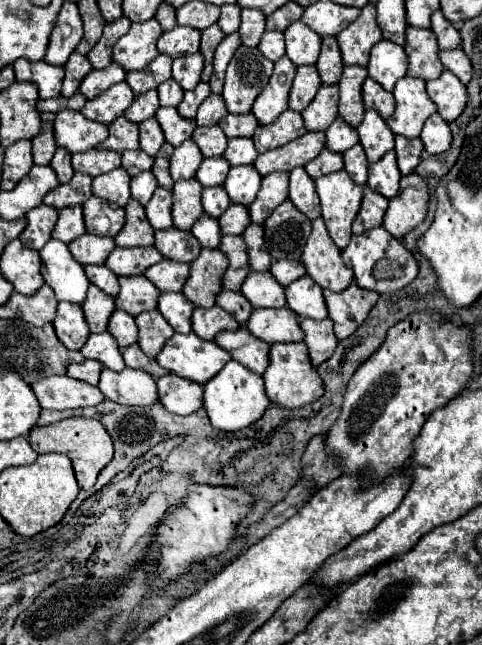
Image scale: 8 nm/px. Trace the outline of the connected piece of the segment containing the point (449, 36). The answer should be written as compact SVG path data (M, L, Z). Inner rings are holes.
M436 11L432 15L432 31L438 37L440 49L456 49L460 47L460 33L458 29L442 15L442 11Z

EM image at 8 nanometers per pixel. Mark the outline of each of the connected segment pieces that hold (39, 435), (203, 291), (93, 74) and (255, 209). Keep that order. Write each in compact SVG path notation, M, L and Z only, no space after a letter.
M74 417L74 419L64 419L54 425L46 427L34 427L28 435L28 441L36 453L64 453L70 457L72 467L76 471L78 485L82 489L92 489L96 483L98 473L112 461L114 449L112 449L112 437L108 431L96 421L88 417Z
M202 249L198 259L190 263L190 277L182 293L196 307L214 307L216 295L222 291L222 277L228 269L228 257L220 249Z
M110 63L108 67L104 69L92 69L82 85L80 85L80 91L88 97L88 99L94 99L96 95L100 95L102 91L106 91L108 87L112 87L114 83L120 83L126 79L126 71L118 65L118 63Z
M274 171L266 175L262 179L262 187L254 203L248 207L252 223L264 223L264 219L286 199L288 199L288 173Z

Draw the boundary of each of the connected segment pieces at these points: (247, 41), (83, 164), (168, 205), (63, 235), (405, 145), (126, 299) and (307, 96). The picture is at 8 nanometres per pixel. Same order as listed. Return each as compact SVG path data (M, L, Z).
M242 9L242 25L240 25L240 37L242 45L256 47L262 33L266 31L266 15L260 9Z
M90 149L86 153L72 155L72 167L74 167L74 171L98 177L100 173L108 173L108 171L120 167L120 159L122 159L122 155L118 151Z
M158 187L146 205L146 215L154 229L172 227L172 191Z
M74 205L74 207L60 209L60 217L52 231L52 239L70 243L72 239L78 239L84 233L86 233L86 227L84 227L84 217L82 217L82 207Z
M396 135L396 155L398 155L398 169L402 175L412 173L422 157L424 143L420 139L406 139L402 135Z
M144 275L120 277L120 293L116 297L116 307L130 315L140 315L142 311L156 309L160 291Z
M316 65L300 67L296 77L294 77L294 83L292 83L288 107L294 111L304 111L306 105L314 99L320 85L322 85L322 79L320 79Z

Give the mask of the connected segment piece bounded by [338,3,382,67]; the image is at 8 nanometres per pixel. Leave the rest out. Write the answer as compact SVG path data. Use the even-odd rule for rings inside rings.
M368 3L362 9L360 17L354 23L350 23L338 35L344 65L362 65L362 67L366 67L370 49L380 39L382 39L382 35L380 35L380 27L376 27L376 7L372 3Z

